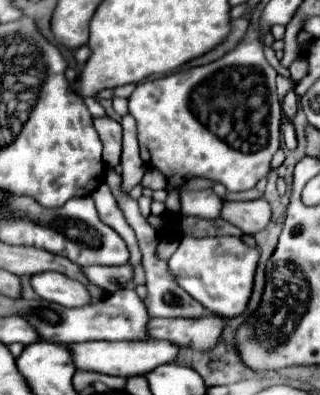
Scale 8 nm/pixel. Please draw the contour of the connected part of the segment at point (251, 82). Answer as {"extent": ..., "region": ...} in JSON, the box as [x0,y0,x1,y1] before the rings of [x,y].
{"extent":[129,28,281,220],"region":[[[249,28],[247,38],[223,58],[205,66],[183,68],[169,76],[137,84],[129,98],[129,112],[137,120],[141,158],[147,166],[165,174],[167,192],[179,194],[181,214],[215,220],[221,212],[223,202],[213,190],[187,190],[186,184],[191,178],[209,178],[229,186],[229,192],[245,192],[255,188],[255,184],[269,174],[271,158],[281,144],[281,104],[275,90],[275,76],[277,72],[265,60],[255,28]]]}

